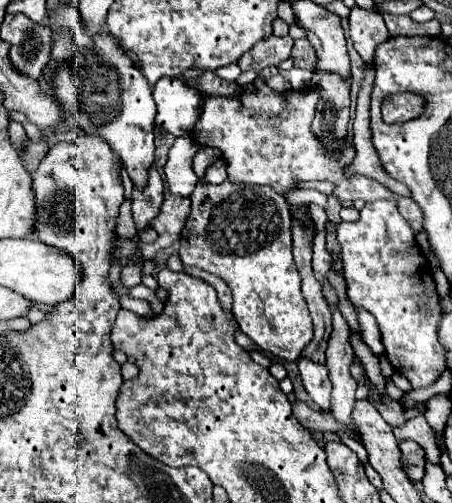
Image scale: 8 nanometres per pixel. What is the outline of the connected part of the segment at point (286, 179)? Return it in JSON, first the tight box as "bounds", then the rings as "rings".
{"bounds":[193,79,423,233],"rings":[[[263,79],[255,81],[255,93],[247,93],[243,91],[241,95],[235,97],[217,97],[217,95],[203,95],[203,105],[201,105],[201,113],[197,117],[197,123],[193,127],[193,139],[201,145],[201,147],[217,147],[223,153],[223,159],[229,165],[229,179],[235,183],[253,183],[253,185],[269,185],[273,187],[277,193],[285,193],[287,189],[295,187],[295,181],[331,181],[335,183],[333,189],[333,197],[343,203],[343,201],[351,201],[351,199],[363,199],[363,201],[373,201],[373,199],[387,199],[387,197],[395,197],[401,215],[409,221],[409,225],[413,227],[415,233],[419,233],[423,229],[423,213],[421,207],[415,205],[413,199],[407,197],[399,197],[393,195],[387,187],[381,185],[375,179],[369,179],[365,175],[345,175],[345,167],[353,163],[355,159],[355,149],[348,142],[344,141],[339,151],[331,151],[326,149],[320,142],[315,133],[311,131],[311,123],[315,117],[315,105],[317,105],[317,93],[313,89],[303,89],[303,91],[285,91],[285,93],[277,93],[273,89],[269,89]]]}

